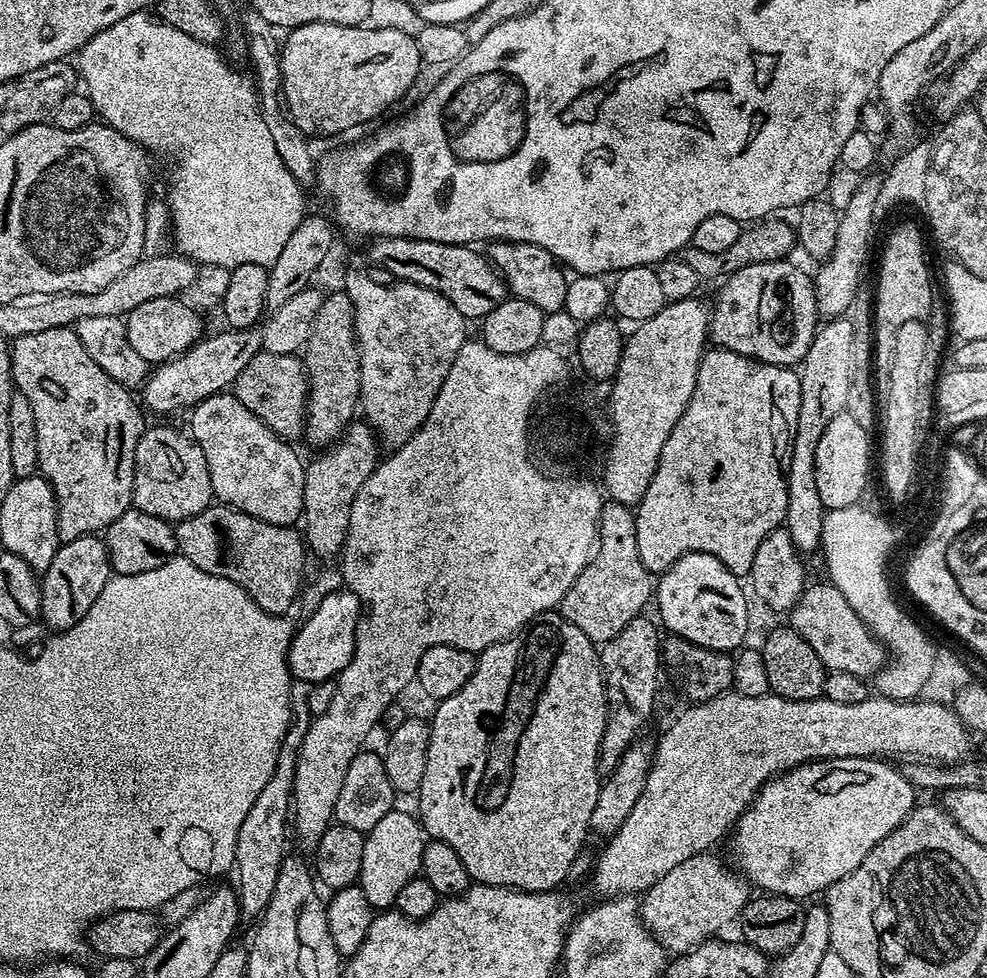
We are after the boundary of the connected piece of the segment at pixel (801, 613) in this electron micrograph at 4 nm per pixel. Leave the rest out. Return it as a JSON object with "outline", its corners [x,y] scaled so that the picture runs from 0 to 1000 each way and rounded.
{"outline":[[[842,595],[820,596],[814,607],[806,612],[800,627],[800,639],[821,658],[839,687],[857,685],[876,693],[889,690],[898,675],[898,664],[883,645],[869,632],[869,628],[853,611],[853,607]]]}

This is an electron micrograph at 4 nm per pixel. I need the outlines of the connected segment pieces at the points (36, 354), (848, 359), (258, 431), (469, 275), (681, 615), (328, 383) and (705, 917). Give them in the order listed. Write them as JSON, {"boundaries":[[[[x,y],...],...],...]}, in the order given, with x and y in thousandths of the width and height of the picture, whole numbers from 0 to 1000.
{"boundaries":[[[[56,335],[55,337],[42,337],[39,342],[26,342],[25,344],[15,345],[14,351],[10,356],[12,362],[12,388],[15,396],[24,404],[26,411],[34,418],[34,436],[39,436],[39,480],[40,486],[49,492],[53,499],[53,504],[57,507],[57,545],[60,546],[62,553],[83,550],[90,546],[101,546],[110,540],[124,526],[128,526],[131,519],[135,518],[134,506],[136,505],[136,468],[140,460],[140,452],[148,440],[146,434],[147,422],[133,400],[125,393],[120,392],[91,362],[87,362],[87,354],[79,346],[79,342],[73,335]]],[[[859,325],[842,327],[828,338],[821,358],[809,376],[811,387],[811,418],[809,436],[802,449],[802,463],[798,478],[798,508],[794,536],[804,554],[807,565],[823,564],[832,559],[837,520],[829,509],[827,461],[837,436],[859,415],[859,404],[867,380],[867,339]]],[[[230,400],[208,407],[194,418],[195,439],[193,445],[209,468],[209,476],[213,481],[216,508],[222,514],[230,515],[243,524],[253,526],[257,530],[265,530],[265,534],[274,534],[282,538],[296,538],[308,527],[308,480],[309,471],[295,458],[291,449],[285,448],[264,431],[249,415],[240,411],[239,406]]],[[[387,241],[374,249],[377,249],[373,254],[374,271],[390,274],[402,287],[432,292],[448,301],[448,305],[452,305],[452,309],[456,309],[456,313],[475,329],[485,328],[496,321],[501,313],[516,306],[511,283],[503,277],[493,261],[486,259],[485,262],[481,258],[481,253],[421,245],[418,241]]],[[[696,564],[687,571],[676,583],[668,586],[663,597],[663,622],[669,625],[667,634],[674,643],[678,642],[682,651],[697,654],[712,663],[724,667],[741,668],[755,657],[754,649],[758,646],[758,613],[750,602],[751,594],[727,571],[710,564]]],[[[333,298],[329,302],[326,313],[322,317],[322,325],[318,325],[318,333],[314,346],[306,357],[308,379],[312,381],[312,416],[308,418],[307,449],[316,454],[335,456],[348,446],[353,435],[358,433],[365,411],[365,371],[361,357],[361,338],[359,337],[359,317],[350,298]]],[[[715,870],[703,877],[695,877],[695,881],[683,885],[679,894],[667,898],[667,902],[663,902],[647,921],[648,942],[678,974],[696,975],[708,965],[733,954],[729,952],[749,938],[760,919],[758,901],[721,874],[725,873]]]]}

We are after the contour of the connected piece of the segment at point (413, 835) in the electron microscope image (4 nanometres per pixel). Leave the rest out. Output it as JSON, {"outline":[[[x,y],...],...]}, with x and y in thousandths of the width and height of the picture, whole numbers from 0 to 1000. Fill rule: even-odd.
{"outline":[[[399,828],[372,851],[367,865],[367,890],[364,908],[371,914],[378,929],[393,930],[400,925],[403,910],[411,906],[420,896],[427,895],[426,882],[430,872],[432,852],[422,835],[413,830]]]}

